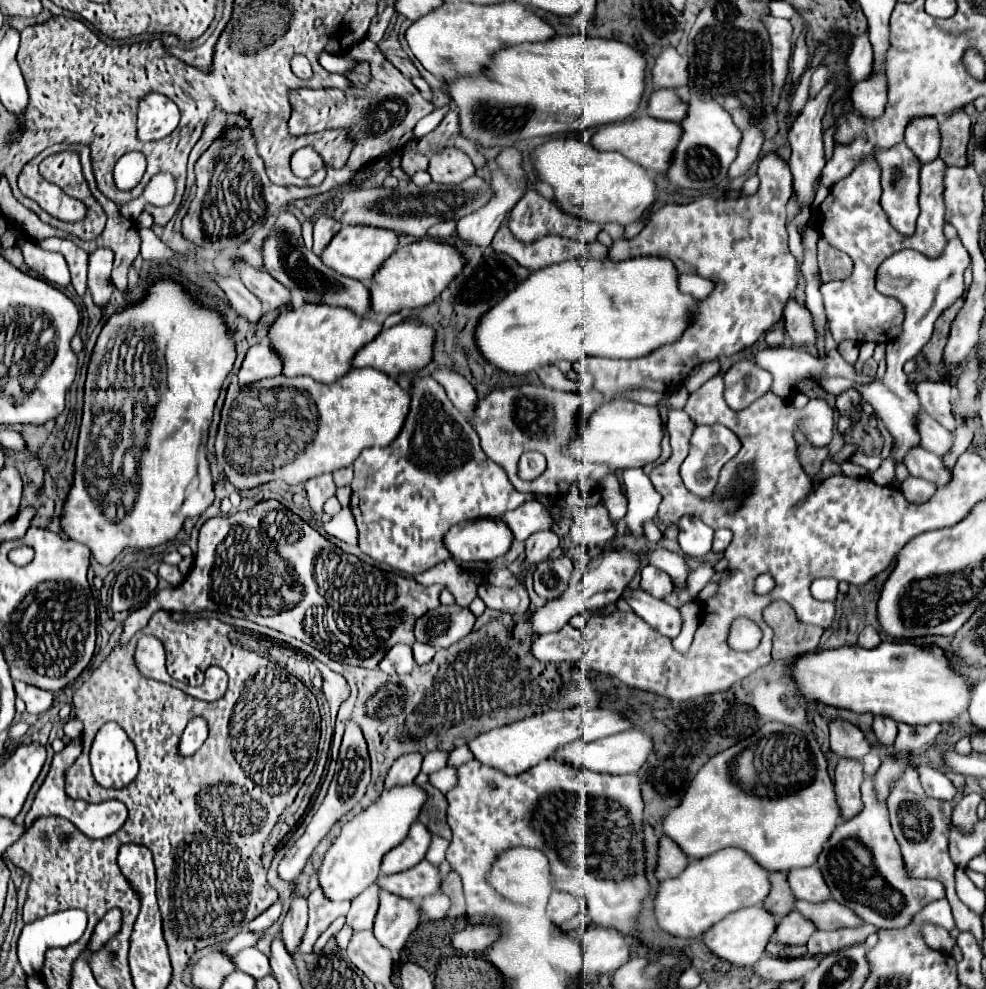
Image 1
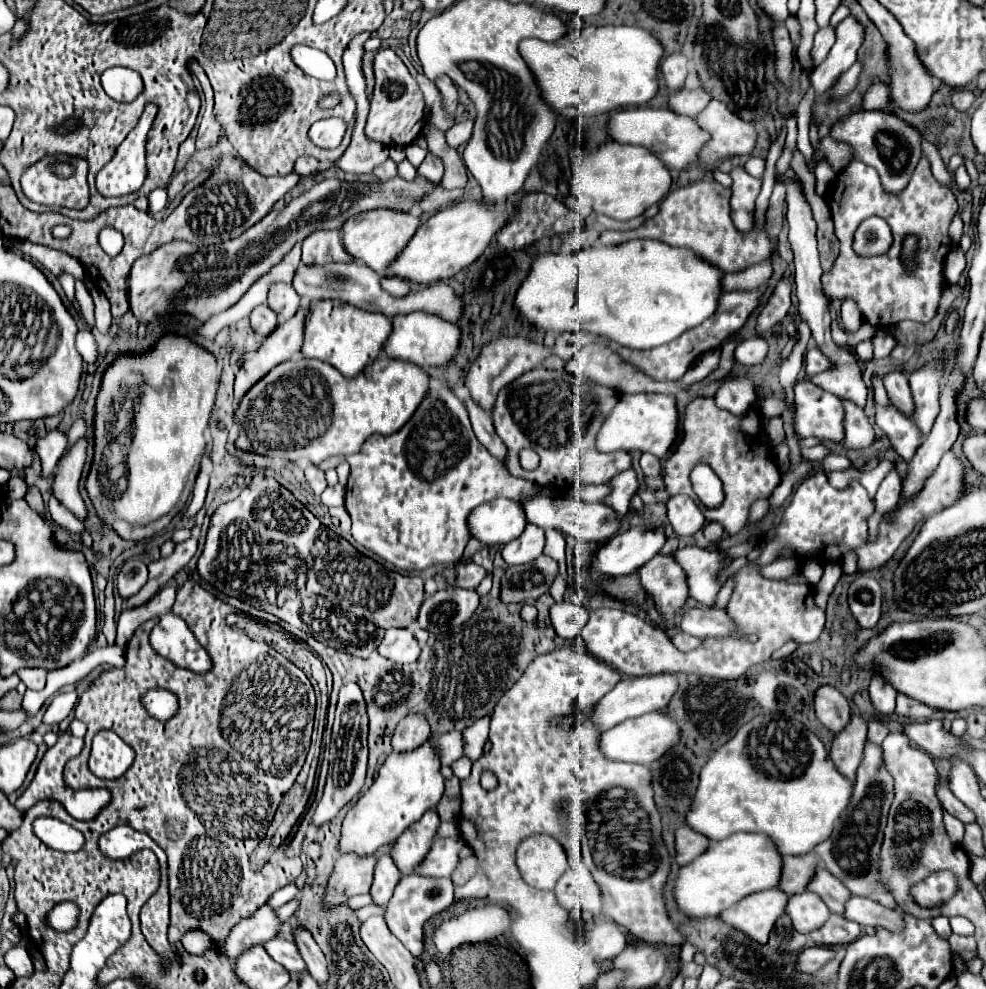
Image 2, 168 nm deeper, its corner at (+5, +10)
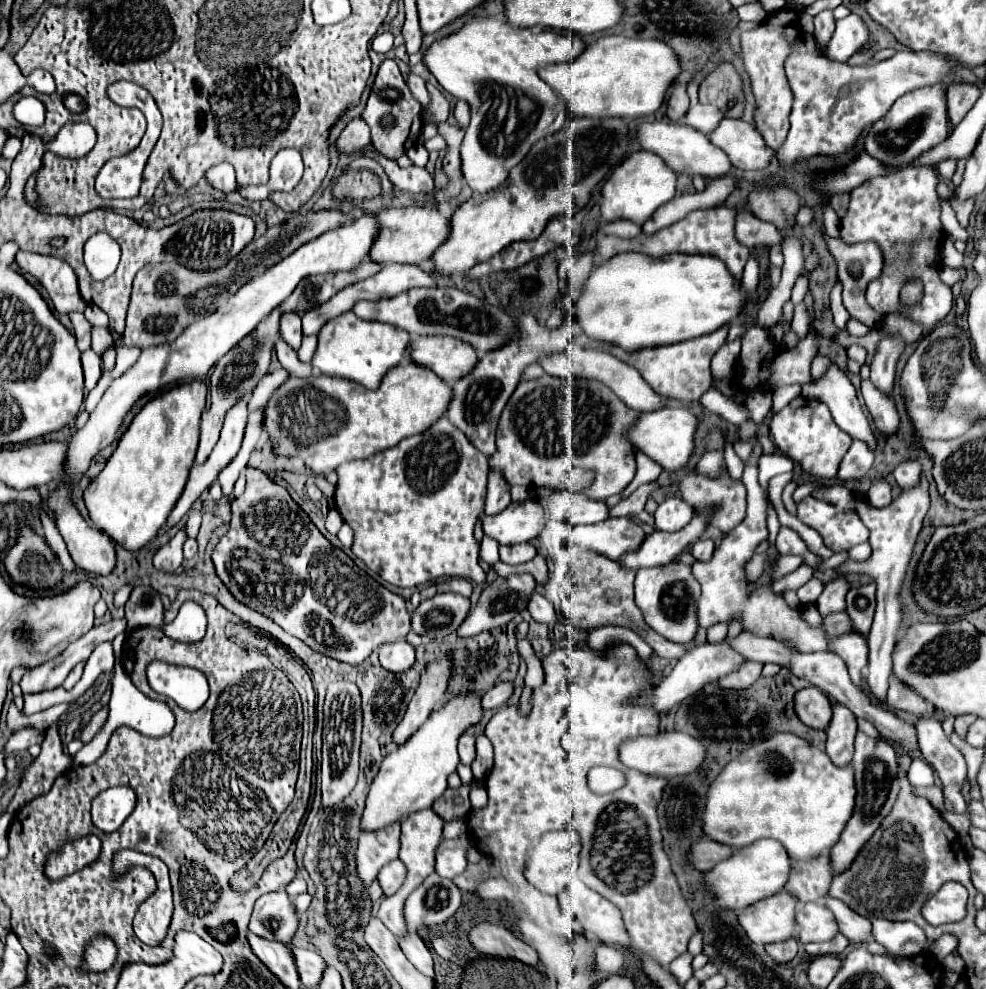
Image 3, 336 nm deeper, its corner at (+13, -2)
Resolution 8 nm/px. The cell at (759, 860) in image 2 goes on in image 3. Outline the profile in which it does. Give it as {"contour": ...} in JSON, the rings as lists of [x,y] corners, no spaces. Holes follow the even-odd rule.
{"contour":[[[757,840],[733,852],[731,858],[719,862],[705,874],[707,892],[729,910],[743,910],[763,898],[781,892],[789,880],[789,856],[783,844],[775,840]]]}

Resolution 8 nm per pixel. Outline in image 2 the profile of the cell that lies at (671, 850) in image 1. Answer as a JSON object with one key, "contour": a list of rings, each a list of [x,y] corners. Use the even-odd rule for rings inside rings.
{"contour":[[[683,826],[675,832],[675,862],[679,866],[685,866],[691,860],[695,860],[707,846],[709,846],[709,840],[705,836]]]}

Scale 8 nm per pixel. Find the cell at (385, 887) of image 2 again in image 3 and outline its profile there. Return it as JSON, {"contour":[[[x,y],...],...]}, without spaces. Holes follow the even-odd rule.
{"contour":[[[397,858],[397,860],[393,860],[393,862],[389,862],[389,864],[385,864],[383,868],[381,868],[381,872],[379,872],[379,882],[381,882],[381,888],[383,888],[383,892],[385,892],[385,896],[393,896],[399,888],[401,888],[401,884],[405,882],[405,866],[401,864],[401,860]]]}

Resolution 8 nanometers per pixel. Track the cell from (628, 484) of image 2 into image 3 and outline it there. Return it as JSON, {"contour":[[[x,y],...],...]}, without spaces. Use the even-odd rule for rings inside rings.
{"contour":[[[637,450],[637,474],[635,474],[635,480],[623,490],[623,498],[627,498],[641,484],[647,484],[647,482],[657,480],[661,472],[663,472],[663,468],[657,462],[653,462],[649,456],[645,456],[643,452]]]}

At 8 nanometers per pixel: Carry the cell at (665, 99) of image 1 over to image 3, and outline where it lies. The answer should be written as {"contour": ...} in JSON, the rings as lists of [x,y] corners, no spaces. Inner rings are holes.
{"contour":[[[695,104],[689,108],[683,122],[705,134],[711,134],[719,126],[719,120],[723,120],[723,118],[725,116],[723,116],[723,112],[719,112],[719,108],[715,108],[711,104]]]}

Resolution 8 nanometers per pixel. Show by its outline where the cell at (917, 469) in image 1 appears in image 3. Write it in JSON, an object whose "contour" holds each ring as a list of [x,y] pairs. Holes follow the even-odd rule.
{"contour":[[[863,380],[861,382],[861,394],[865,398],[865,404],[873,416],[873,422],[875,426],[881,430],[881,432],[887,432],[887,434],[893,434],[899,426],[899,414],[895,410],[895,404],[893,404],[893,398],[889,394],[883,394],[879,392],[871,380]]]}

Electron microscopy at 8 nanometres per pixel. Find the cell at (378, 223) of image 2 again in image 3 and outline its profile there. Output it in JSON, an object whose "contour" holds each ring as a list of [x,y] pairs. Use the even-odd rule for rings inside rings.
{"contour":[[[407,206],[407,208],[389,208],[379,212],[381,234],[371,246],[371,260],[381,264],[401,262],[401,264],[417,264],[431,266],[431,256],[435,248],[443,244],[449,236],[451,216],[443,216],[435,206]]]}

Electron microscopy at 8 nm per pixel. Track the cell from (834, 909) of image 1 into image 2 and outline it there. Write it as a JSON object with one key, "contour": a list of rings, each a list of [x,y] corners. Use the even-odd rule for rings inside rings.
{"contour":[[[851,896],[851,900],[847,900],[847,908],[845,908],[843,916],[861,926],[883,926],[889,930],[895,930],[895,928],[899,930],[903,924],[901,910],[885,908],[877,902],[861,898],[861,896]]]}

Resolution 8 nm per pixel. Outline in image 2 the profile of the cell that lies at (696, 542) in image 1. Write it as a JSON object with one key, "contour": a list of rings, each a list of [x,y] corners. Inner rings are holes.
{"contour":[[[683,494],[669,498],[667,516],[677,536],[693,536],[705,524],[705,516],[701,514],[699,506]]]}

